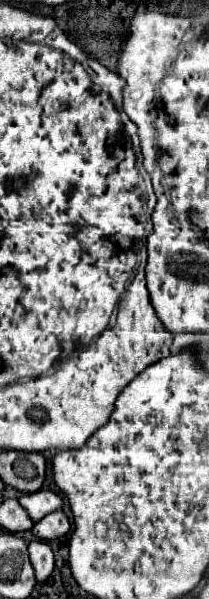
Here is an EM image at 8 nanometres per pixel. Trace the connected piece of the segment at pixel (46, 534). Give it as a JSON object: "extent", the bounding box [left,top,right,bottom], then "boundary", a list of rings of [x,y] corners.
{"extent":[33,511,71,541],"boundary":[[[53,511],[51,515],[45,515],[39,523],[33,525],[33,535],[41,541],[53,541],[59,537],[65,537],[71,529],[71,523],[63,511]]]}

